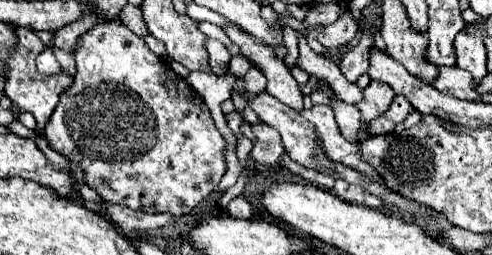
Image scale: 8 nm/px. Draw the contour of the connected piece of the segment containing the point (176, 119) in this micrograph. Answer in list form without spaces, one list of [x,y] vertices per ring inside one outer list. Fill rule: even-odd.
[[[112,21],[112,23],[100,23],[94,29],[90,29],[88,33],[84,33],[78,41],[78,45],[74,47],[74,55],[76,55],[76,67],[78,73],[74,77],[74,83],[60,95],[60,103],[56,107],[56,111],[50,117],[50,123],[44,129],[44,135],[50,143],[50,147],[66,157],[70,157],[74,163],[78,163],[84,173],[86,173],[86,183],[88,187],[92,187],[94,191],[98,191],[98,195],[108,201],[108,203],[118,203],[118,205],[126,205],[130,209],[138,209],[144,213],[172,213],[176,217],[182,217],[186,213],[190,213],[202,199],[206,199],[220,183],[222,175],[226,173],[228,165],[224,159],[226,153],[226,139],[222,137],[222,133],[216,129],[212,117],[210,117],[210,109],[206,107],[204,99],[180,77],[170,69],[170,63],[164,57],[154,55],[148,45],[144,43],[142,37],[134,35],[128,27],[124,27],[120,21]]]

